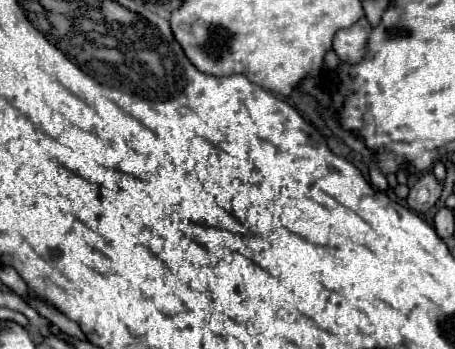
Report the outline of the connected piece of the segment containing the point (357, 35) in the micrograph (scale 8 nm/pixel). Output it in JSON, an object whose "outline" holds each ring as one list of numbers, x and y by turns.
{"outline":[[362,17,362,19,356,21,352,27,340,29,340,31,334,35,332,49,334,49,334,53,340,57,340,61,358,63,358,61,364,57,370,29,372,29,372,27,370,27,368,19]]}

